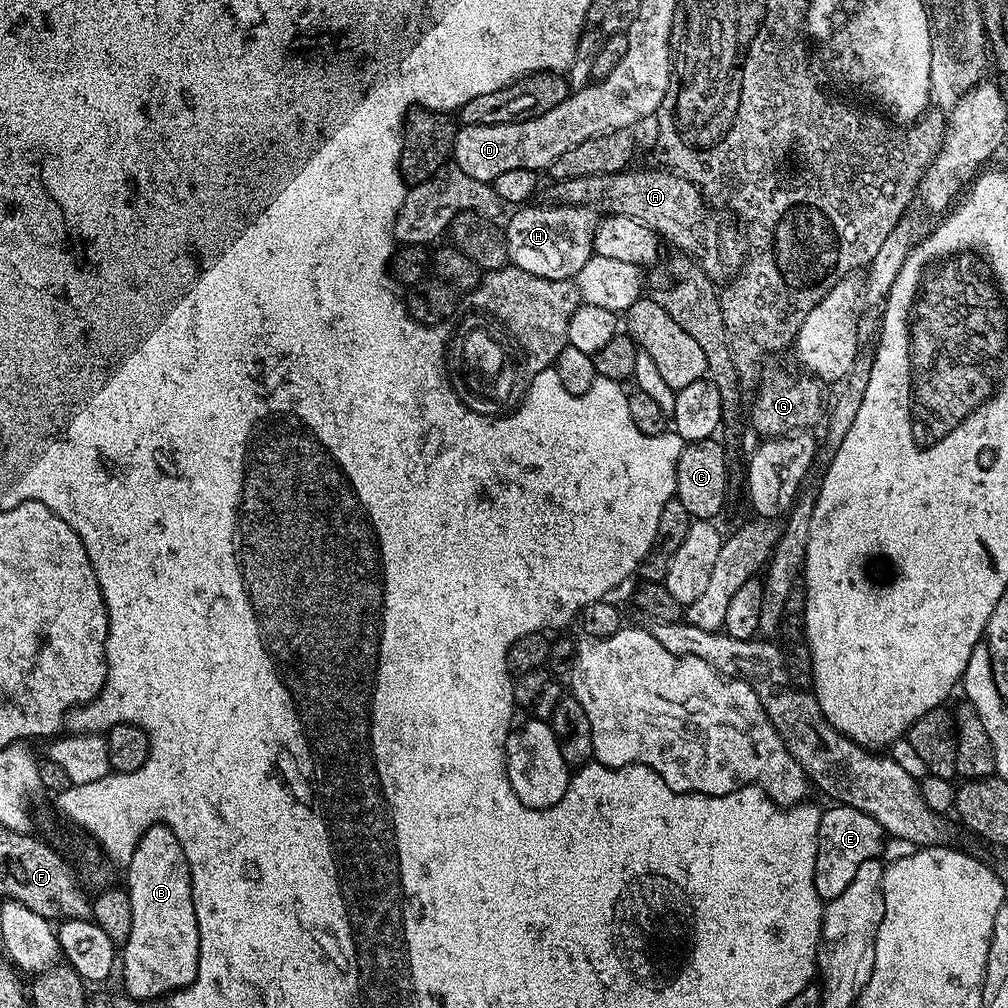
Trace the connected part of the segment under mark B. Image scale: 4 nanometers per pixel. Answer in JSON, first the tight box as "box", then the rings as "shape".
{"box":[122,824,200,1000],"shape":[[[151,824],[136,841],[136,849],[126,862],[126,868],[128,868],[126,891],[130,898],[132,925],[128,939],[122,944],[122,968],[124,964],[122,988],[127,995],[139,1000],[167,998],[187,984],[192,984],[198,974],[200,939],[192,897],[192,867],[188,865],[188,859],[176,835],[165,824]]]}

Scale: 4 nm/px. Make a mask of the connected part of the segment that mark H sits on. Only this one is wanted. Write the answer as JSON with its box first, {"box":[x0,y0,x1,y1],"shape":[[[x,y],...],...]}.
{"box":[508,205,600,283],"shape":[[[555,205],[548,209],[531,206],[519,207],[513,217],[508,233],[512,266],[528,277],[540,277],[552,283],[573,279],[594,254],[594,234],[600,221],[599,215],[594,210],[579,206]]]}

